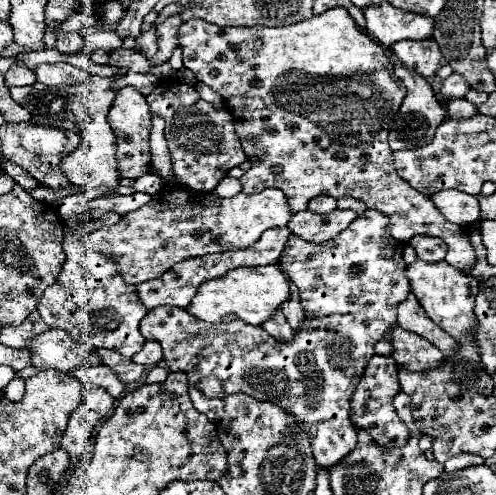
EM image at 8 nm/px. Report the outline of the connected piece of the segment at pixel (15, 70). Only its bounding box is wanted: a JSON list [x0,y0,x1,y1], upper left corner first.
[4,62,36,88]

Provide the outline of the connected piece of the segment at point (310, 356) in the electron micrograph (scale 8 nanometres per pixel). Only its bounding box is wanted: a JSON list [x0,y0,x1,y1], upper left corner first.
[140,210,410,468]

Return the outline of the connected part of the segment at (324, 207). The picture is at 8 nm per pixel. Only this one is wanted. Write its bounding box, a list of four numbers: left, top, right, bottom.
[308,196,336,214]

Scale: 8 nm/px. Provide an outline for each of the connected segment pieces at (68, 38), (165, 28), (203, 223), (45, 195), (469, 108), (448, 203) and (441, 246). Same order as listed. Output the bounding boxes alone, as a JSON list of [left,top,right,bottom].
[[56,32,84,54],[150,16,182,66],[86,182,292,286],[30,184,84,204],[446,98,476,120],[432,190,480,226],[410,236,446,262]]

